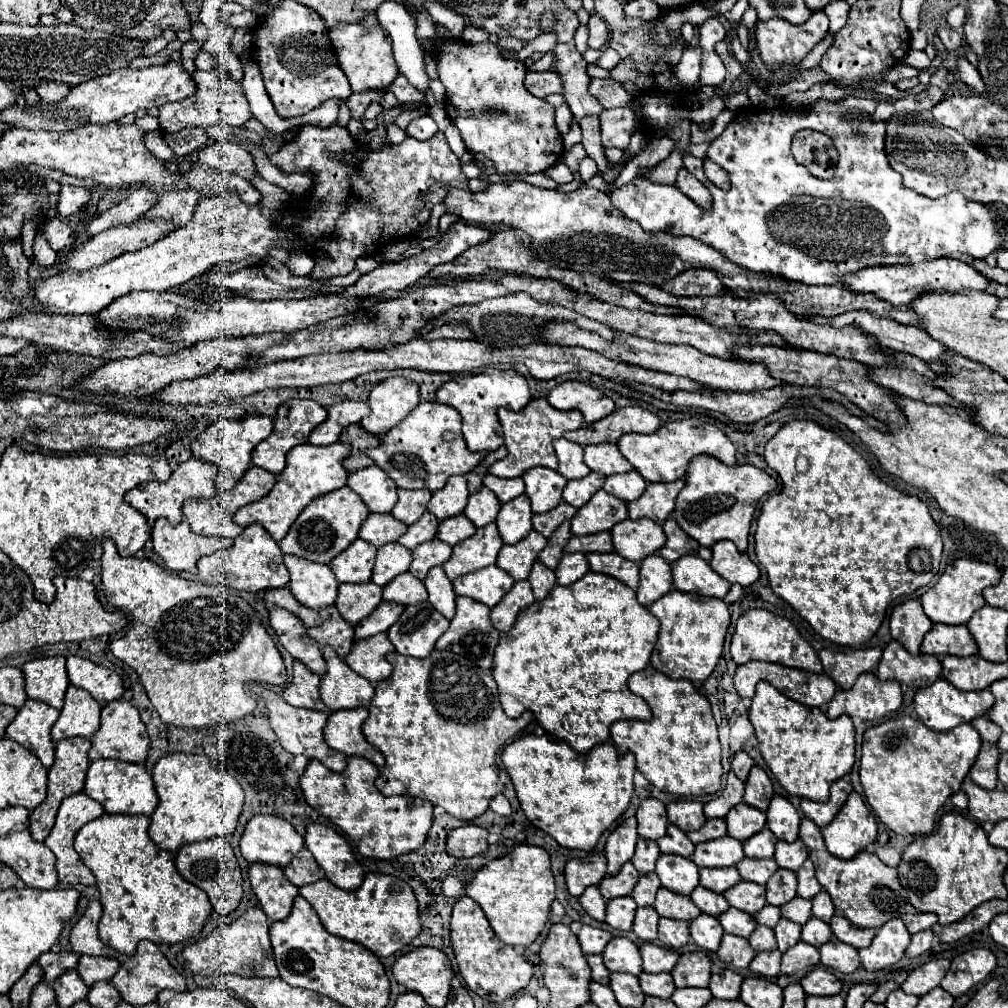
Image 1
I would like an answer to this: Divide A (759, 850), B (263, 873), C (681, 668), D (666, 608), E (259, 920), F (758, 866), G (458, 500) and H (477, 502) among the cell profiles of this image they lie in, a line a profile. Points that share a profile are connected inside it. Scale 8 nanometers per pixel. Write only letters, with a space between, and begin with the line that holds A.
A
B
C D
E
F
G
H

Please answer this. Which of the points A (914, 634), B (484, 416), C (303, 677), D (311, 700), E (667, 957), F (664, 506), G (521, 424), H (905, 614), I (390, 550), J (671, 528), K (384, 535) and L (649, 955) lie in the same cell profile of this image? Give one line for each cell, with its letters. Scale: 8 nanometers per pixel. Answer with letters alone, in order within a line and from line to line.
A H
B
C D
E L
F
G
I
J
K

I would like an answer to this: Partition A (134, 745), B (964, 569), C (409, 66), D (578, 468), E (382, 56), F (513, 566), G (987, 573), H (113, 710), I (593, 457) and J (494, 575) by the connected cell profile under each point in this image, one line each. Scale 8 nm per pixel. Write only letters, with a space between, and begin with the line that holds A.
A H
B G
C
D
E
F
I
J

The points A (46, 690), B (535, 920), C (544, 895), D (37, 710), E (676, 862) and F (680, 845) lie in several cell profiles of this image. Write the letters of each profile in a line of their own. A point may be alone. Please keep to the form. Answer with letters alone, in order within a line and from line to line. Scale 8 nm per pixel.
A
B C
D
E
F

